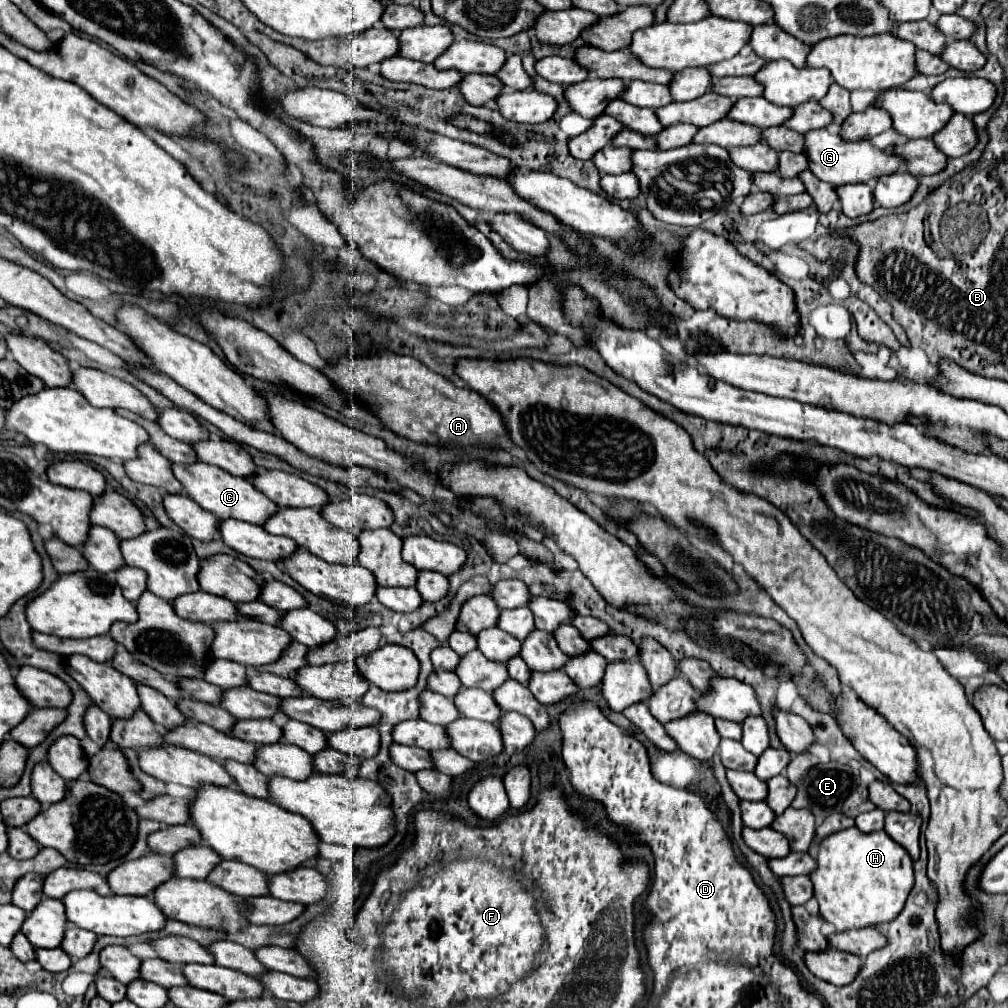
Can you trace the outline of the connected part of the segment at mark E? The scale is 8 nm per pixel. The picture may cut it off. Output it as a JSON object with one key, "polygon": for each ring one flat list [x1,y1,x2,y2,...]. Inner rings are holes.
{"polygon":[[826,762,826,764,812,766,812,770,808,770,808,774,804,774,804,778,796,784,796,790,798,792,796,792,792,806,808,808,816,816,818,822,822,822,826,816,834,812,842,812,846,816,856,818,858,814,874,808,872,802,868,802,868,790,860,780,858,770,842,762]]}

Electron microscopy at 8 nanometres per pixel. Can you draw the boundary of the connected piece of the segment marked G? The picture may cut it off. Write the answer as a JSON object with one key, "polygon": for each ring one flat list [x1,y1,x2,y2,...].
{"polygon":[[826,128,824,130,808,130,808,134,804,134,804,154,808,156,808,168,820,180,824,180,832,186,840,186,840,184,848,184,848,182,852,182,852,184,868,182,868,180,876,180,880,176,904,170,902,158,888,154,886,150,878,150,878,148,870,146,868,140,844,142,838,134,830,134]]}

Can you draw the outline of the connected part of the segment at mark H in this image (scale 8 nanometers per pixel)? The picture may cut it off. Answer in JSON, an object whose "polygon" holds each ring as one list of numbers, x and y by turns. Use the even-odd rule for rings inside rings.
{"polygon":[[856,826,838,830,836,834,830,834,820,842,816,864,818,864,816,870,812,870,810,874,810,880,814,884,814,898,820,904,820,916,826,922,832,922,838,932,876,926,880,922,888,922,896,918,914,884,914,870,912,870,912,860,908,852,892,838,888,838,884,830,870,832,870,834,860,832]]}

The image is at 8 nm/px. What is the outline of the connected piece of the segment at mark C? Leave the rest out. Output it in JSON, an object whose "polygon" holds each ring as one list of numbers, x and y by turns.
{"polygon":[[196,460,192,464,172,464,172,472,178,478,178,482,184,486,184,494,188,494,204,510,216,514,216,518,220,518,220,520,236,518,236,520,244,520,244,522,260,526,272,512,278,510,278,506,274,502,270,502,268,498,264,498,264,494,260,494,252,486,250,480,232,476,218,466]]}

